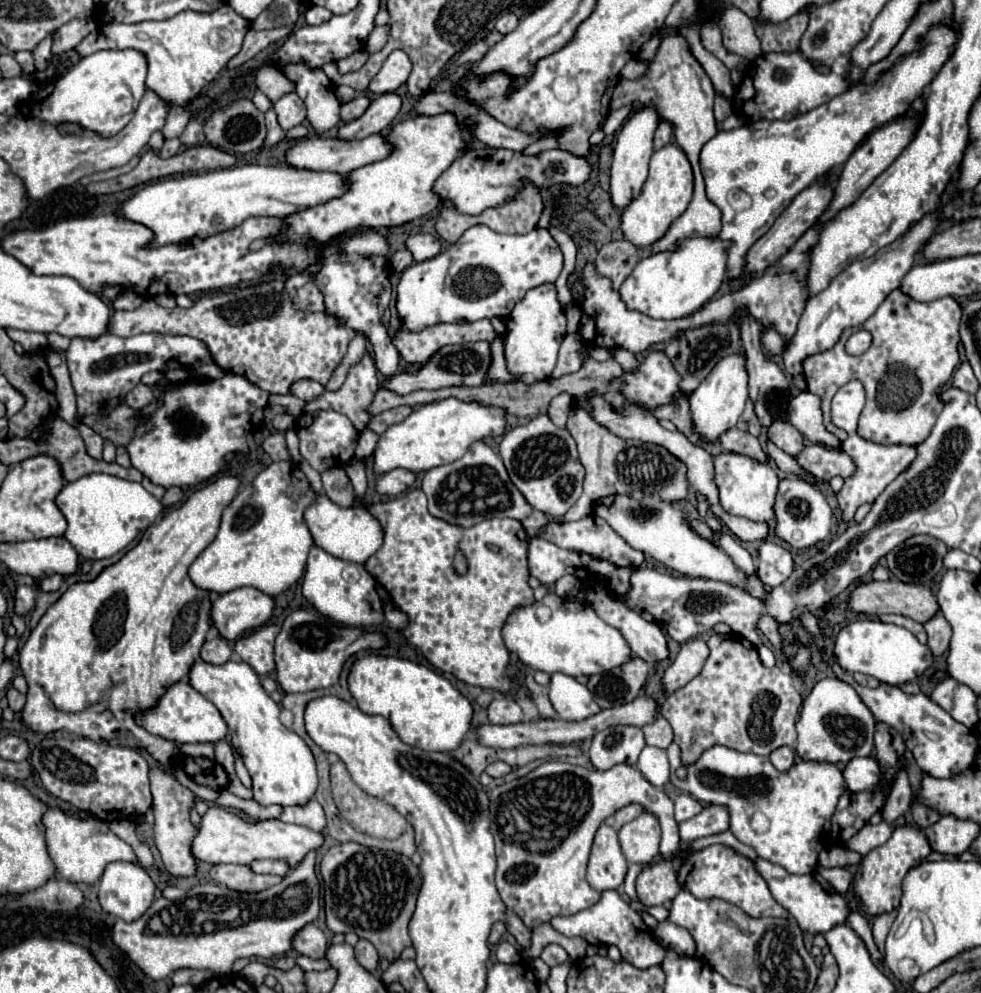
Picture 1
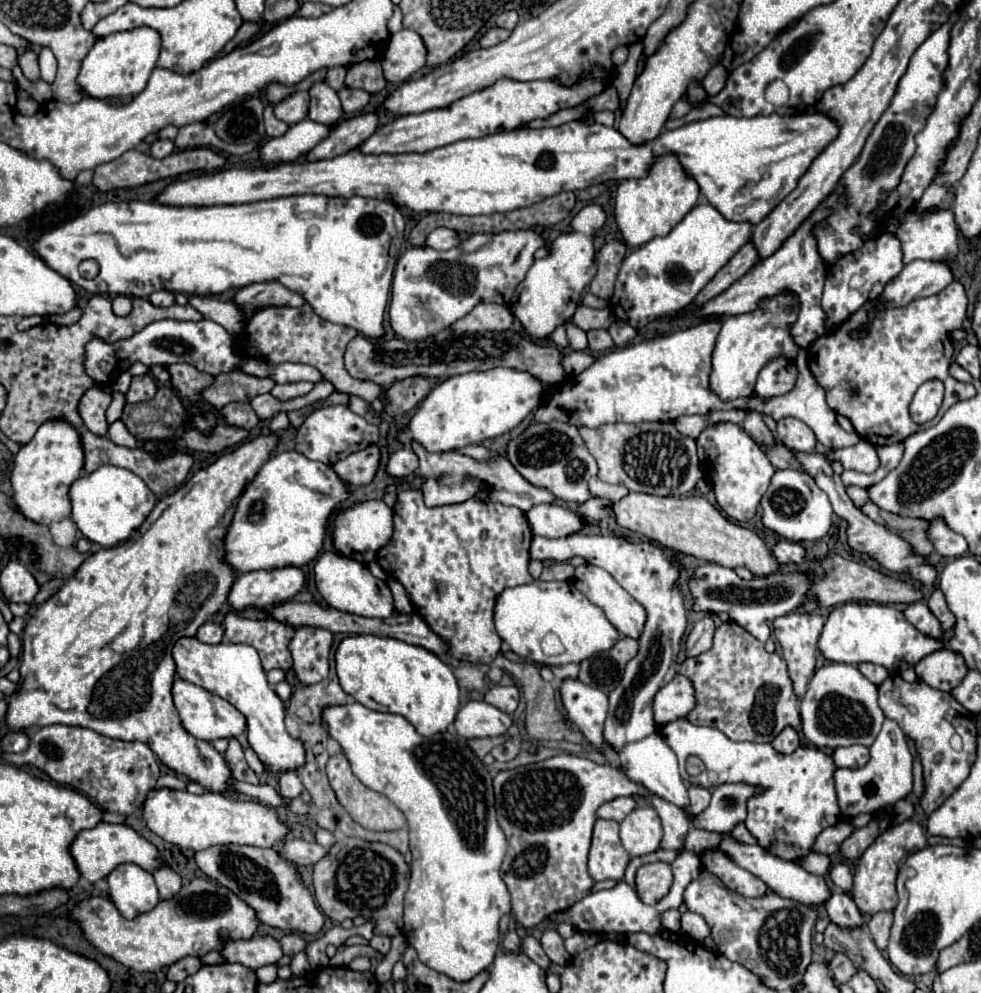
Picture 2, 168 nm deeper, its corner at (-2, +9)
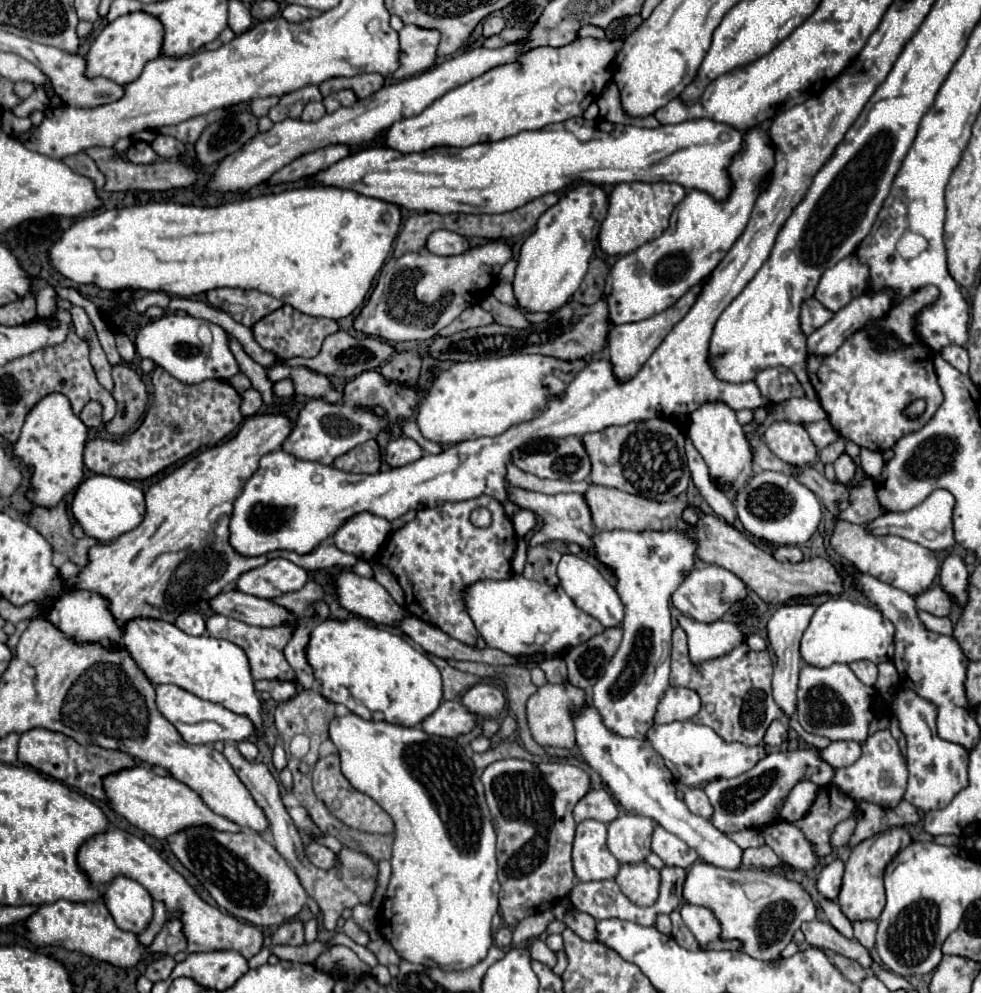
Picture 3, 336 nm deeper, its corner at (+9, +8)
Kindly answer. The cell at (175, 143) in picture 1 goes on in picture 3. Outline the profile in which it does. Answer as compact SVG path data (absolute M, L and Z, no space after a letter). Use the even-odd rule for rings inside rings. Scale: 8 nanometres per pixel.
M136 141L136 143L128 149L126 157L128 157L128 161L132 161L132 163L152 163L152 161L158 159L158 155L154 153L154 149L152 149L148 143L144 143L144 141Z

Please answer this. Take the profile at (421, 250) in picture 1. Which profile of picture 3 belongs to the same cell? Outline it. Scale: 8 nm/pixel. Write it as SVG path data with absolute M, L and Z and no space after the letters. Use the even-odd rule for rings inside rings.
M440 229L428 237L426 249L436 255L460 255L460 253L468 251L468 241L454 231Z

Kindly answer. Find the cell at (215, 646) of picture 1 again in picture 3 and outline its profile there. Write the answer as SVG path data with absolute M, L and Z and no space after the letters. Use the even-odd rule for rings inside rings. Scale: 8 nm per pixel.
M190 611L182 613L182 615L176 619L176 627L182 629L184 633L188 633L188 635L196 635L196 637L206 633L206 623L204 623L202 615L198 615L198 613L190 613Z

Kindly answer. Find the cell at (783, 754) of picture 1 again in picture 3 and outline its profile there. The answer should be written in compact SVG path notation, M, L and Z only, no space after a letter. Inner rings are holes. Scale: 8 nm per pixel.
M774 721L764 735L764 743L770 747L780 747L786 739L788 739L788 725L784 721Z

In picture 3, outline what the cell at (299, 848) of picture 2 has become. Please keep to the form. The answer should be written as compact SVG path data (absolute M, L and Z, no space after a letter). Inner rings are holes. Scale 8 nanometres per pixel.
M310 843L308 847L306 847L306 857L310 859L310 863L312 865L316 865L316 867L320 867L320 869L330 869L330 867L334 867L336 865L336 855L330 851L330 849L326 849L324 845L320 845L320 843Z

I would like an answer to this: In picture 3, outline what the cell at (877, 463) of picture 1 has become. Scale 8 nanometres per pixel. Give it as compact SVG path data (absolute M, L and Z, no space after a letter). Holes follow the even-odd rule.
M842 453L842 455L834 461L834 471L836 471L836 479L838 479L840 483L848 485L848 483L852 483L852 479L854 479L854 475L856 475L856 465L854 465L854 461L850 459L850 455Z

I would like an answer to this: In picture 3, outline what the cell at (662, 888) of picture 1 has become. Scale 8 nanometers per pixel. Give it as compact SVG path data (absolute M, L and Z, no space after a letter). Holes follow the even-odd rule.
M624 863L620 867L620 873L616 875L616 883L620 891L632 903L646 907L646 905L652 905L658 897L660 873L658 869L650 867L648 863L636 863L636 865Z

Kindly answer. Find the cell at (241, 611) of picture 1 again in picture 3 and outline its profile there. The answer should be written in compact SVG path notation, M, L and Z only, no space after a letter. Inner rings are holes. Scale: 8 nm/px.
M274 559L262 567L256 567L240 575L236 589L260 599L274 599L284 593L302 589L306 579L308 575L302 567L286 559Z

